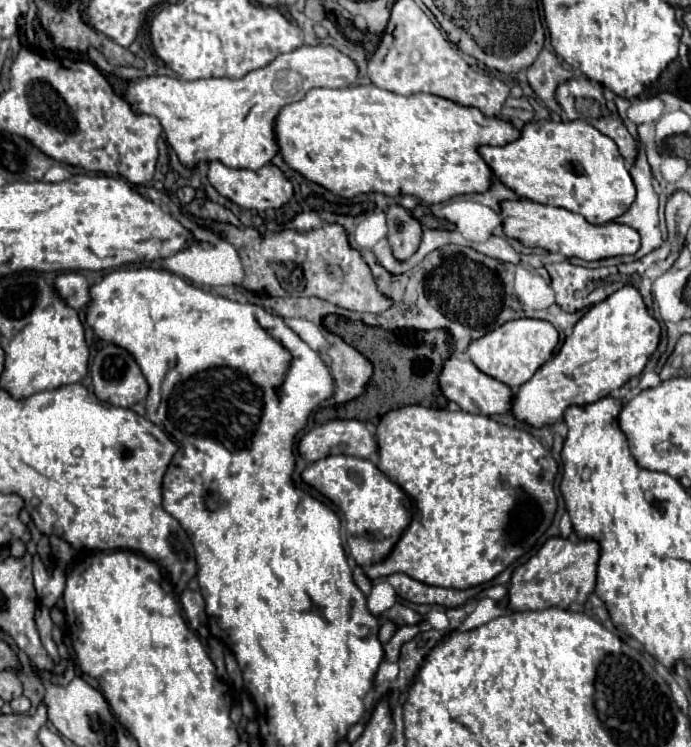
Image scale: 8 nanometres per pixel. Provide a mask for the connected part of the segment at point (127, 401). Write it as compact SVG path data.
M104 346L92 366L90 366L90 376L92 376L92 388L94 388L94 394L104 400L104 402L110 402L112 406L122 406L122 408L130 408L132 404L136 402L142 402L148 394L148 382L140 370L140 366L136 364L136 360L124 350L124 348L118 348L118 346Z

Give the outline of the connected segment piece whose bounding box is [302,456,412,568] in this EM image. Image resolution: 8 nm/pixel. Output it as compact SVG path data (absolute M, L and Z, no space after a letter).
M328 456L328 458L322 458L314 464L310 464L302 472L302 480L342 510L342 514L346 518L346 544L350 546L352 558L362 568L384 560L390 554L390 550L394 548L394 544L398 542L398 538L402 536L402 532L406 530L406 526L410 524L412 516L410 516L410 508L406 506L404 490L396 482L392 482L386 474L382 474L372 460L356 458L356 456Z

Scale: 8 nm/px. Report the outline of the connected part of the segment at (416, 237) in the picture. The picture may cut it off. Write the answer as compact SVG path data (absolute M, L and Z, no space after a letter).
M398 204L388 208L386 220L388 220L388 242L392 246L394 258L398 258L400 262L408 260L418 250L422 238L420 222Z

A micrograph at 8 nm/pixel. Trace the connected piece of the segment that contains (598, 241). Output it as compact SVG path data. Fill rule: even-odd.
M504 200L502 208L502 230L508 238L520 240L530 248L544 248L548 252L558 252L566 258L582 258L582 260L602 260L610 256L626 256L634 254L640 248L640 236L634 228L608 222L608 224L590 224L584 216L574 214L564 208L544 206L532 200Z

